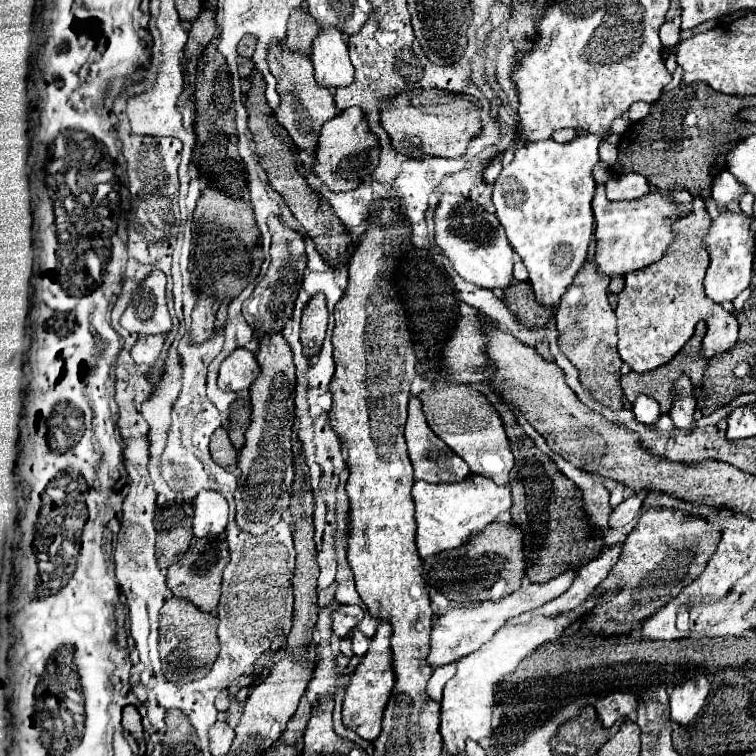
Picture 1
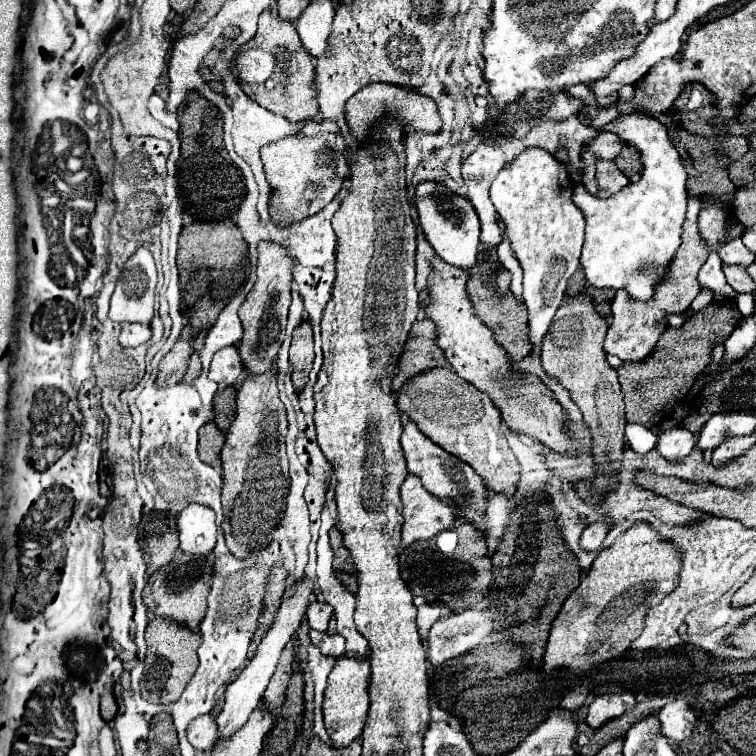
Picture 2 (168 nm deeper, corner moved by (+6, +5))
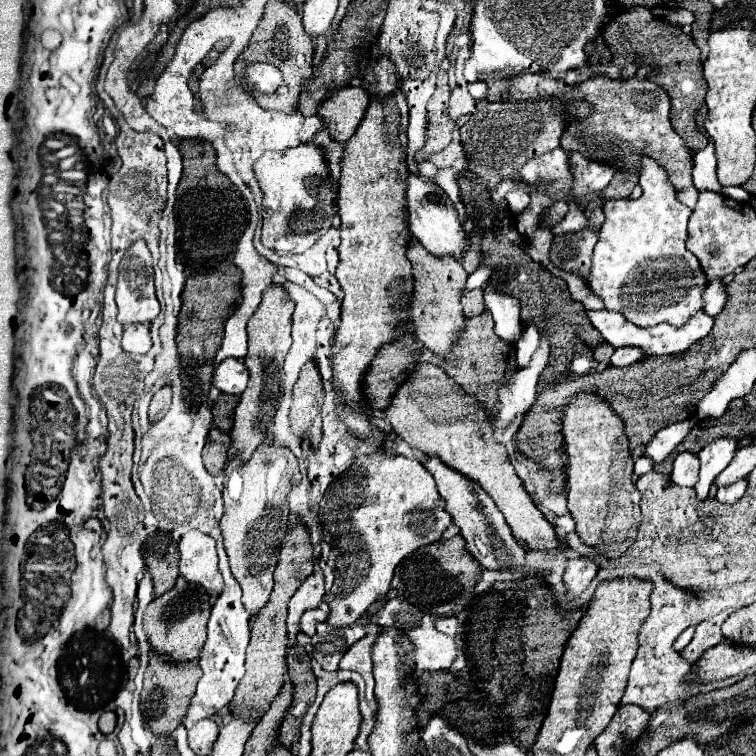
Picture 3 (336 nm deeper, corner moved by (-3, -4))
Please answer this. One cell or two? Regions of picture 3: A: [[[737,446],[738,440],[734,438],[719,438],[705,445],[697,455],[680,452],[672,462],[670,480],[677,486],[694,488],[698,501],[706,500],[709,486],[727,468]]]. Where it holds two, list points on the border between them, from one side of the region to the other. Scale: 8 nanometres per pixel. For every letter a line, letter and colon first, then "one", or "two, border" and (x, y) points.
A: two, border (697, 455), (699, 468), (695, 487)

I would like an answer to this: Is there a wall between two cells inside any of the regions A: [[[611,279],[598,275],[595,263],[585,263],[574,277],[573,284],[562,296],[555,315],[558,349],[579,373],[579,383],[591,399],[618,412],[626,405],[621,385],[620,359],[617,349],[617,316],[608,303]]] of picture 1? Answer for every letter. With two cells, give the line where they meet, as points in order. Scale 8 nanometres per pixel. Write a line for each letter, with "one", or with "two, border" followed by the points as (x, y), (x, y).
A: one

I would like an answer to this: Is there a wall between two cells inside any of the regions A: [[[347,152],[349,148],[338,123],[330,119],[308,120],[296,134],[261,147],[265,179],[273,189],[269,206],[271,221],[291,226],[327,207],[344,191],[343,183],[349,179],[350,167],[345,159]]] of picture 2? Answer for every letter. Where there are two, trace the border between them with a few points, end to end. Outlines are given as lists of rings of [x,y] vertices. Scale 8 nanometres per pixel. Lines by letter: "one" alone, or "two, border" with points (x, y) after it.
A: one

